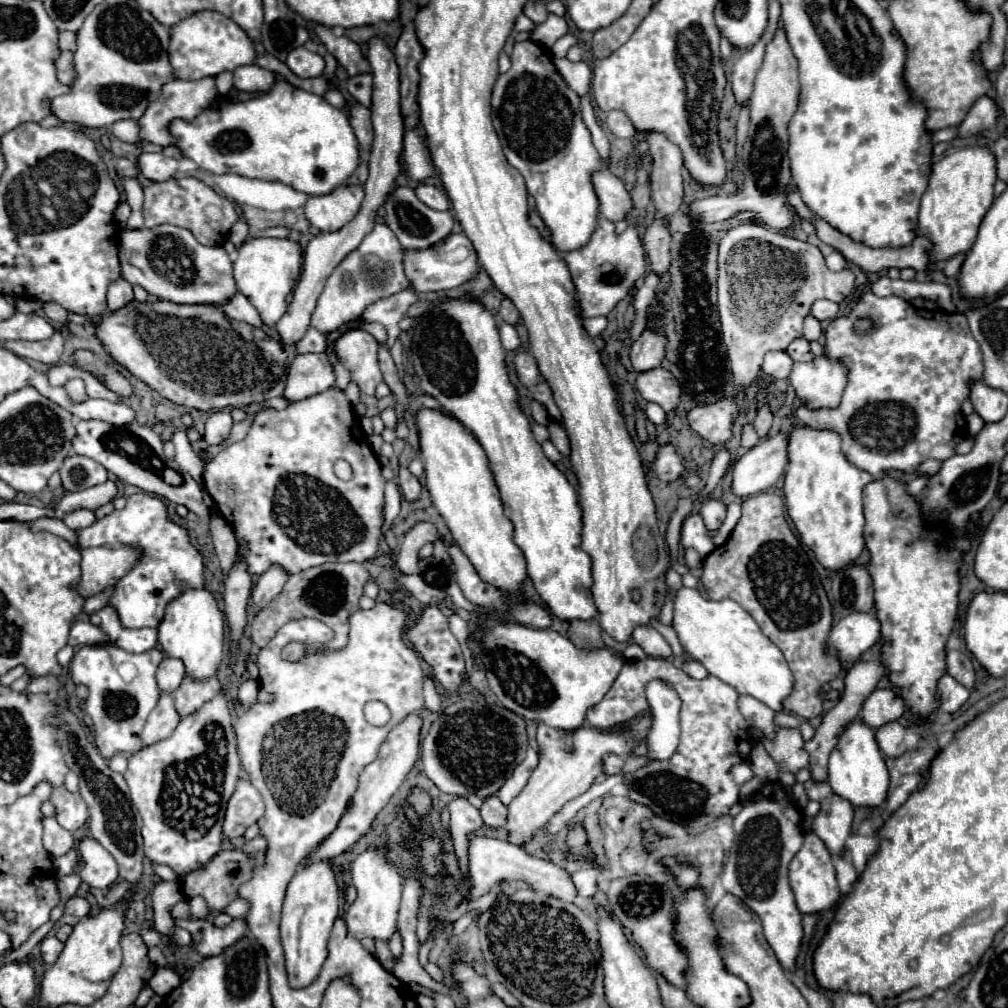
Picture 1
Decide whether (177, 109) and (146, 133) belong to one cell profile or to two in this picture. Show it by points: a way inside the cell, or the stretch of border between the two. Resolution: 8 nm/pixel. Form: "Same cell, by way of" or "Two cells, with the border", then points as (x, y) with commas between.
Same cell, by way of (162, 120)

